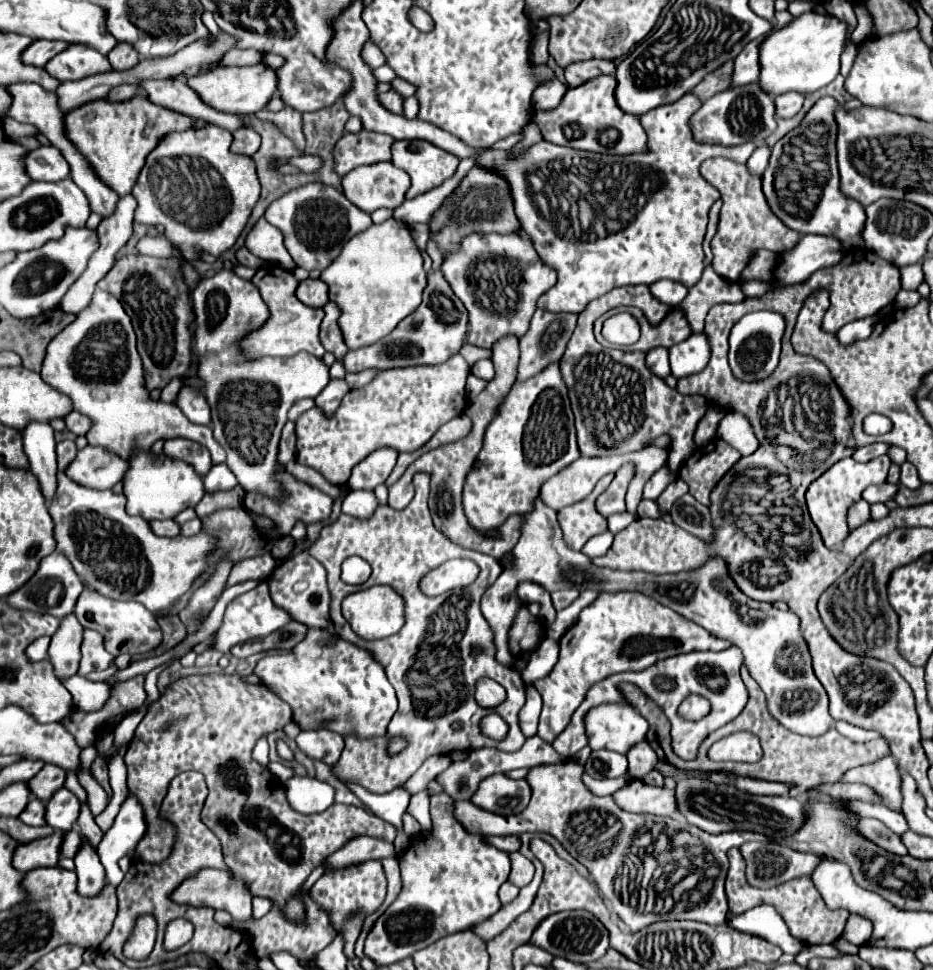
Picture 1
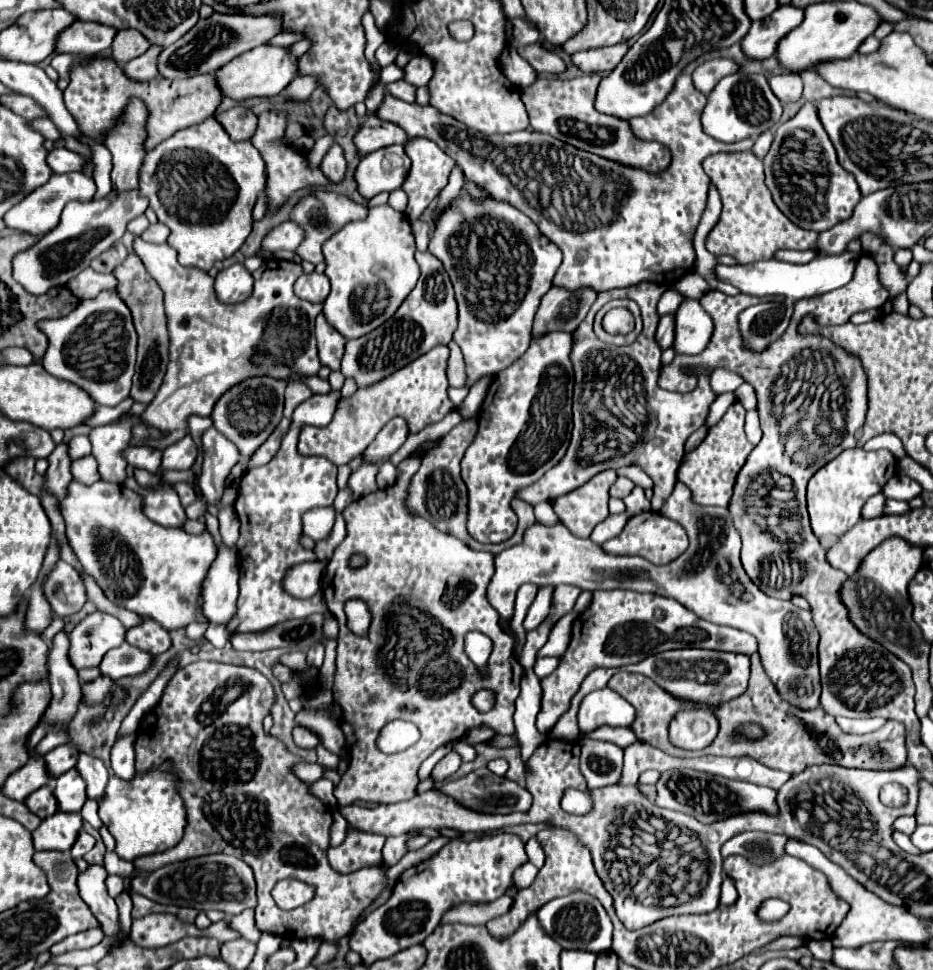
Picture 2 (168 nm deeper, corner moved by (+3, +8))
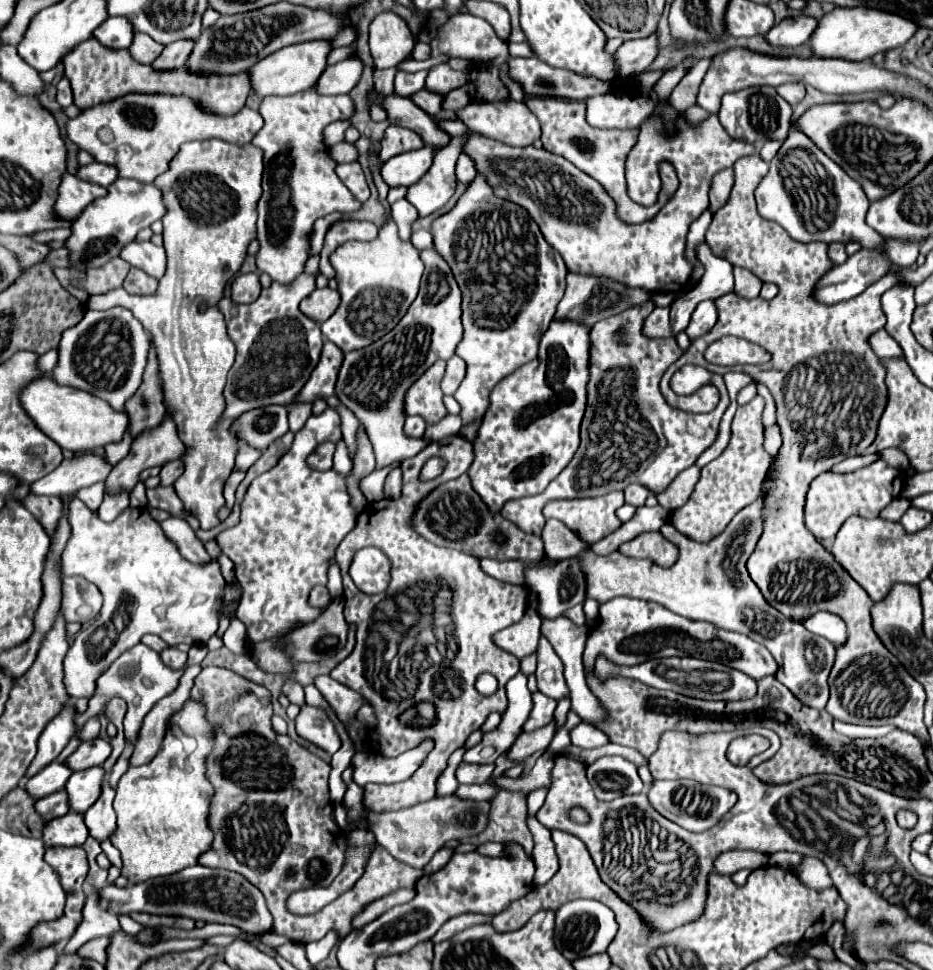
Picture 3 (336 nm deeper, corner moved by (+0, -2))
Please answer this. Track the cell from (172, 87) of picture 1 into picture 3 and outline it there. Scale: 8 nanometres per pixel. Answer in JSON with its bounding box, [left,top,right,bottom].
[57,76,73,106]

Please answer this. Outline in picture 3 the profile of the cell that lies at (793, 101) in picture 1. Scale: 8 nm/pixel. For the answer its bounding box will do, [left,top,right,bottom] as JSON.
[775,82,805,106]

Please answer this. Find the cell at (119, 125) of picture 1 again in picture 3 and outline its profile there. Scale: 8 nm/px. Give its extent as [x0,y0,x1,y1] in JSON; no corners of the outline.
[63,40,249,116]

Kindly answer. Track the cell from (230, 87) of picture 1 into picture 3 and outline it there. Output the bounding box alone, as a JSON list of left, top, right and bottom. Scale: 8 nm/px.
[247,40,331,98]

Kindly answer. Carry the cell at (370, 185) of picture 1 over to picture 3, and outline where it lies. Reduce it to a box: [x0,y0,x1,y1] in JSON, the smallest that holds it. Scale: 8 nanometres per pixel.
[381,146,435,188]

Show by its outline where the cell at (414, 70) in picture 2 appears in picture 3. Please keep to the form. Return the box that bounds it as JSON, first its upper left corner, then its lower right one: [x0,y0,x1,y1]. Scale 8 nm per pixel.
[425,62,467,94]

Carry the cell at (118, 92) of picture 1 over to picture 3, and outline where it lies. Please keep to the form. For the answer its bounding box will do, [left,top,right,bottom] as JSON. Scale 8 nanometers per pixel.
[151,40,193,70]

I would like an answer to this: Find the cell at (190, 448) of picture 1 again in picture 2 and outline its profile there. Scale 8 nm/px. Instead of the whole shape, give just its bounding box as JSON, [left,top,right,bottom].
[162,436,196,470]

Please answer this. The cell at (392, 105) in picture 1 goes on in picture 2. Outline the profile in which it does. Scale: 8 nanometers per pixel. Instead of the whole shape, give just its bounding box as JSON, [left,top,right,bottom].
[386,80,416,102]

